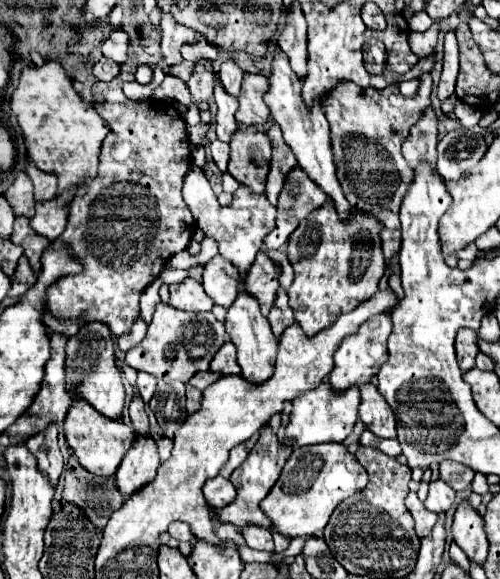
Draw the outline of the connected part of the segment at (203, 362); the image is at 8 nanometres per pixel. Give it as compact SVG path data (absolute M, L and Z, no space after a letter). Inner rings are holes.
M159 302L155 306L155 314L147 328L145 338L125 354L125 364L129 364L135 370L149 372L165 382L179 380L187 384L195 372L209 368L209 362L213 360L215 352L225 344L225 340L227 334L223 322L219 322L211 312L183 312L171 308L171 304ZM203 324L205 324L205 346L201 344L201 338L197 338L197 332L203 330L199 326Z

